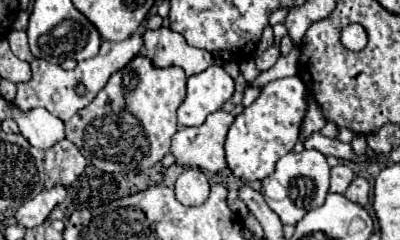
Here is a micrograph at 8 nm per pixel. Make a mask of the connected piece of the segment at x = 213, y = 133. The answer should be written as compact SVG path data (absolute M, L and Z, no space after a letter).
M218 110L198 128L180 128L172 138L172 154L182 166L196 166L204 172L220 172L226 164L224 142L234 122L230 112Z

